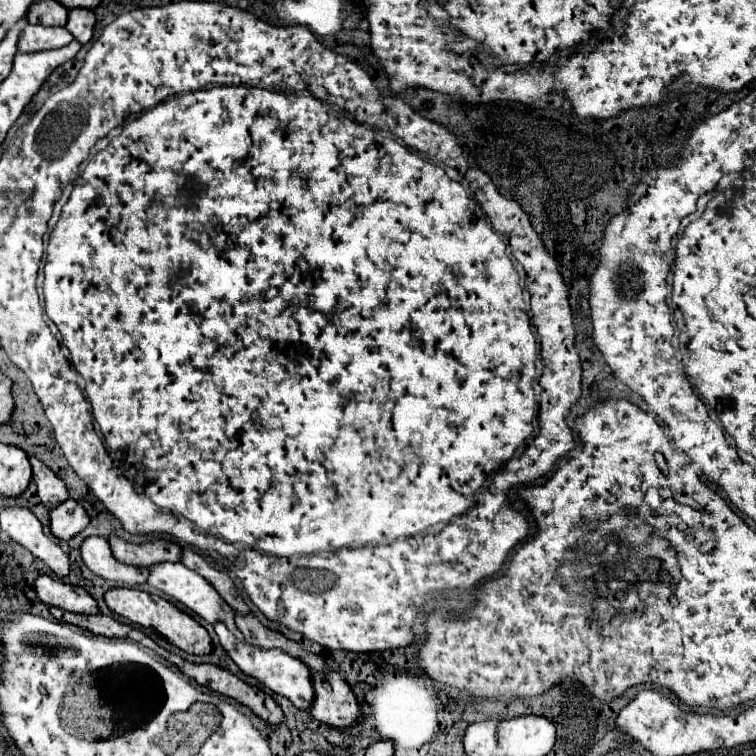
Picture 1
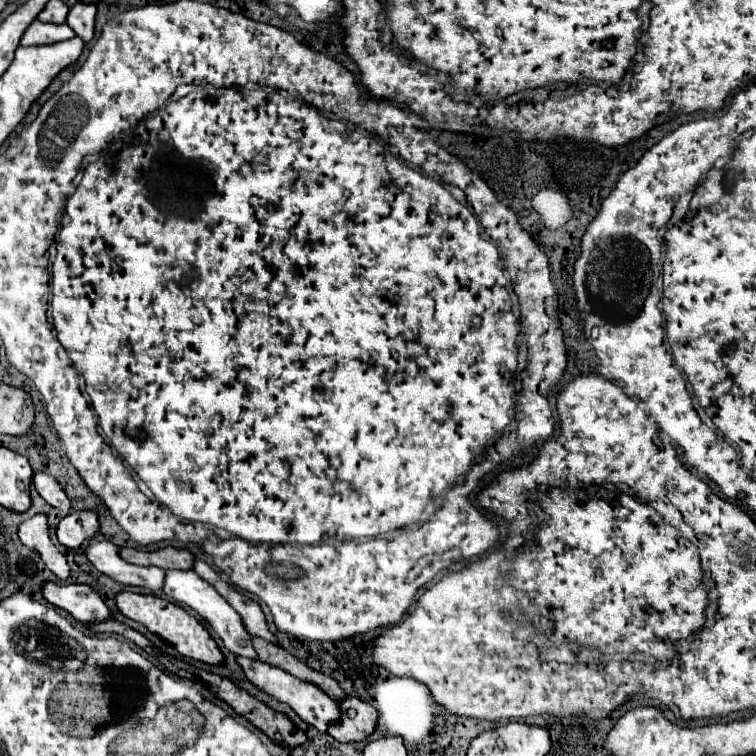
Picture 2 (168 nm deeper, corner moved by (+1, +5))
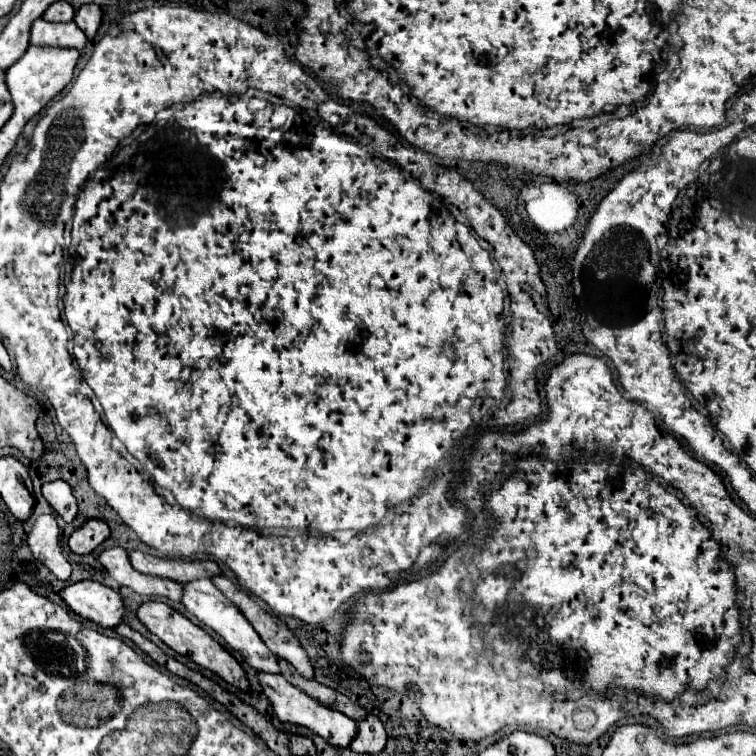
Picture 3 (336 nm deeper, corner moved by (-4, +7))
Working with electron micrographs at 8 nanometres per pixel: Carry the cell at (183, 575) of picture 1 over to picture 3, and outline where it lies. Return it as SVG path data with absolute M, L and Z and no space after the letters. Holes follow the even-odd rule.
M194 580L184 584L184 596L182 596L182 604L186 606L186 610L196 616L204 626L212 628L220 638L226 640L226 644L240 652L244 656L244 660L258 672L270 672L270 674L278 674L278 656L272 654L266 644L262 644L260 636L256 634L256 630L252 628L252 624L244 618L244 614L212 584L212 580Z

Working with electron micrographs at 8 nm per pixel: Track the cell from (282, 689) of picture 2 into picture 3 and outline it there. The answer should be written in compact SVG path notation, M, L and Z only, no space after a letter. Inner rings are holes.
M258 674L258 680L264 688L264 694L268 696L268 700L272 702L274 714L278 716L278 720L282 724L296 724L296 726L304 726L308 730L312 730L314 734L322 736L330 746L336 748L348 748L350 742L356 736L356 722L348 716L344 716L342 712L336 712L332 708L324 708L320 702L312 700L310 696L306 696L304 692L300 692L298 688L292 688L292 684L288 684L284 680L282 674L272 676L272 674Z

